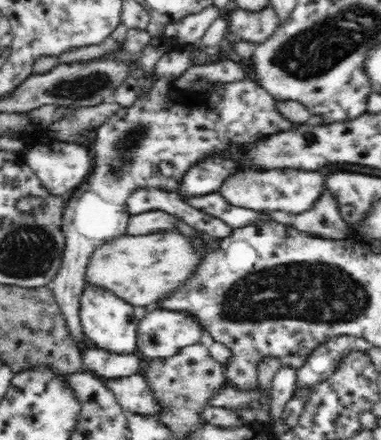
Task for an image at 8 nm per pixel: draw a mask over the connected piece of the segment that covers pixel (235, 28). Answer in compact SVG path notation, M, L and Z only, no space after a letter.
M270 5L266 10L256 14L241 8L233 8L228 16L230 23L226 32L226 44L233 49L240 41L254 45L264 44L264 41L279 29L279 18Z

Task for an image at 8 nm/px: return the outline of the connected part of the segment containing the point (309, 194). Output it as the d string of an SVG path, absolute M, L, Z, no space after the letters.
M246 168L228 176L217 192L232 206L260 212L281 210L300 214L308 210L324 192L324 176L320 172L310 170L266 169L266 172L256 172L256 169Z

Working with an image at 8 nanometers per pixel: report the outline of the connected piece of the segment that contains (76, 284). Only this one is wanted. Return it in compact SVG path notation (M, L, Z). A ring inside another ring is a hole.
M187 45L185 49L168 48L160 61L155 66L155 73L159 79L152 85L148 92L143 92L139 87L136 91L136 99L129 107L120 107L112 118L108 118L97 132L97 139L90 146L93 154L92 172L88 174L86 180L78 185L67 195L67 206L64 208L62 220L62 234L64 235L64 252L62 263L56 276L48 284L48 288L54 293L61 314L67 322L67 329L77 342L84 340L82 325L80 324L80 294L83 294L85 282L85 270L88 270L88 263L91 254L106 241L111 241L127 232L127 224L131 214L127 211L128 196L135 190L141 188L156 188L162 191L176 191L186 171L196 162L204 161L208 157L242 158L244 150L248 146L260 141L260 138L269 137L272 134L293 130L295 124L290 122L276 110L276 99L260 84L246 78L224 83L219 89L212 90L206 100L200 102L200 106L170 106L166 110L160 108L160 90L162 86L168 84L168 78L174 74L183 74L193 64L191 51L193 46ZM166 160L174 165L173 175L164 177L160 173L158 164Z

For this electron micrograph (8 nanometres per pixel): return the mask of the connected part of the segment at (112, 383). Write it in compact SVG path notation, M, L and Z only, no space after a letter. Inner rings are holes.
M141 374L124 378L103 379L103 382L112 391L112 395L120 403L126 416L152 415L160 410L150 393L150 387L146 385L146 379Z

